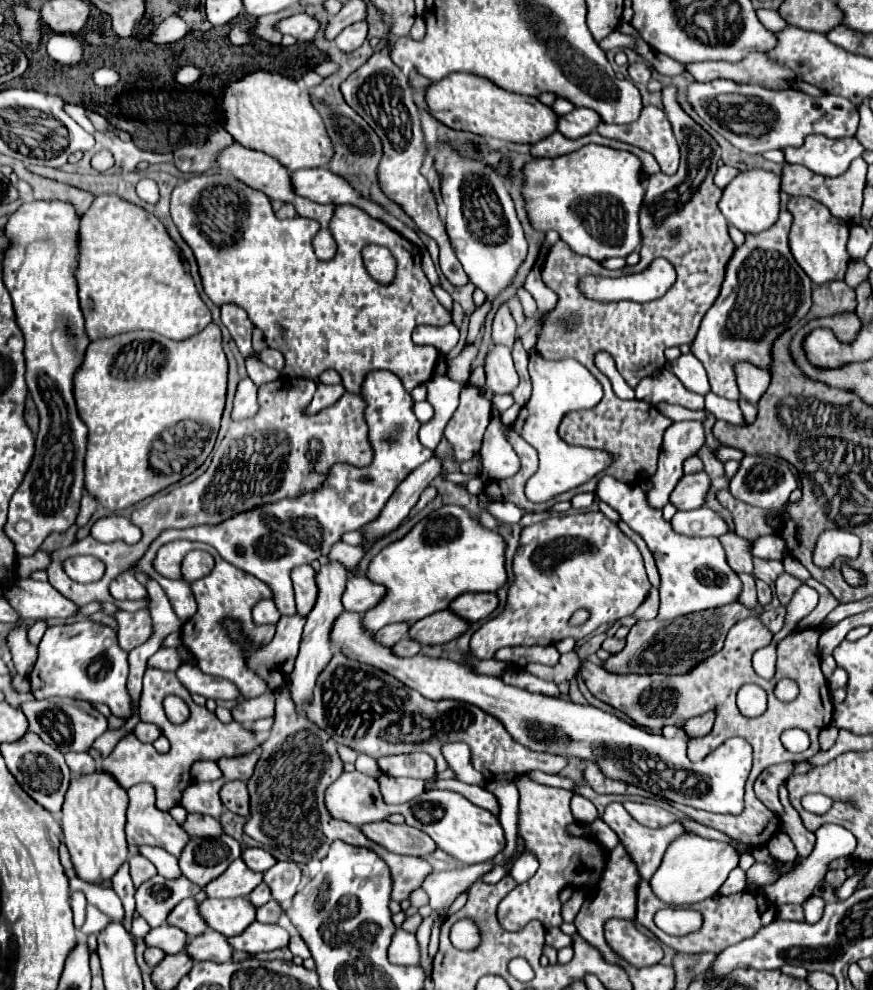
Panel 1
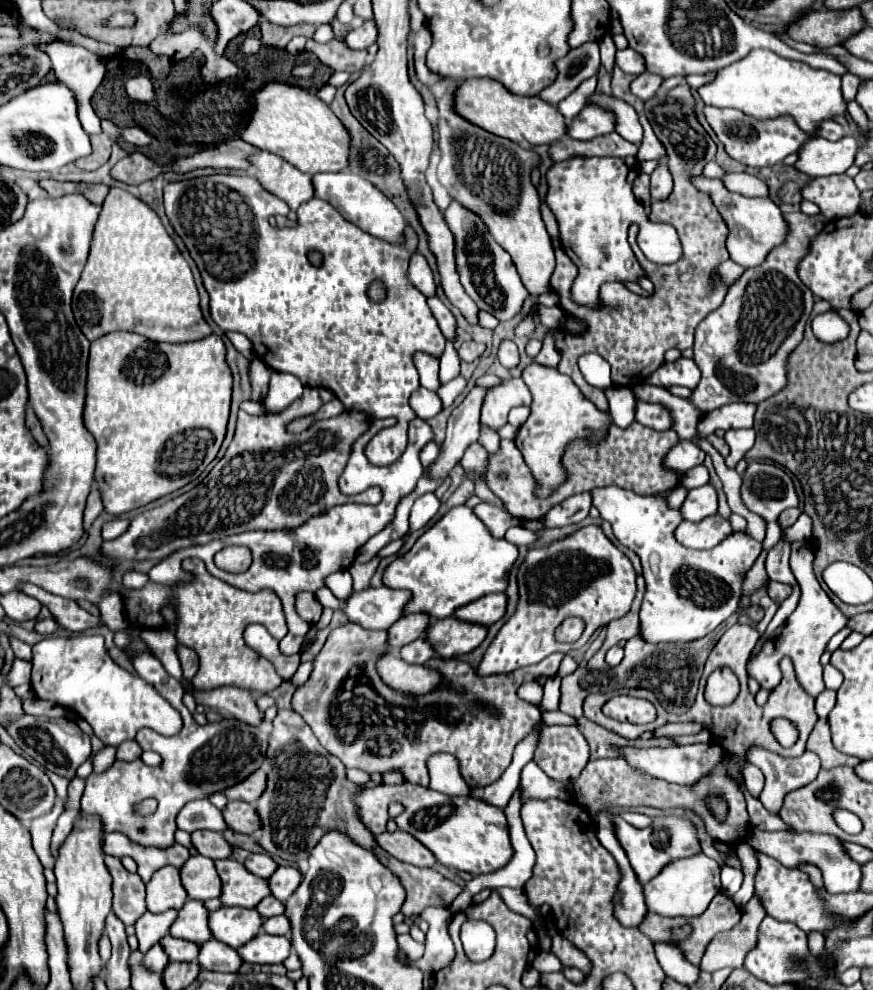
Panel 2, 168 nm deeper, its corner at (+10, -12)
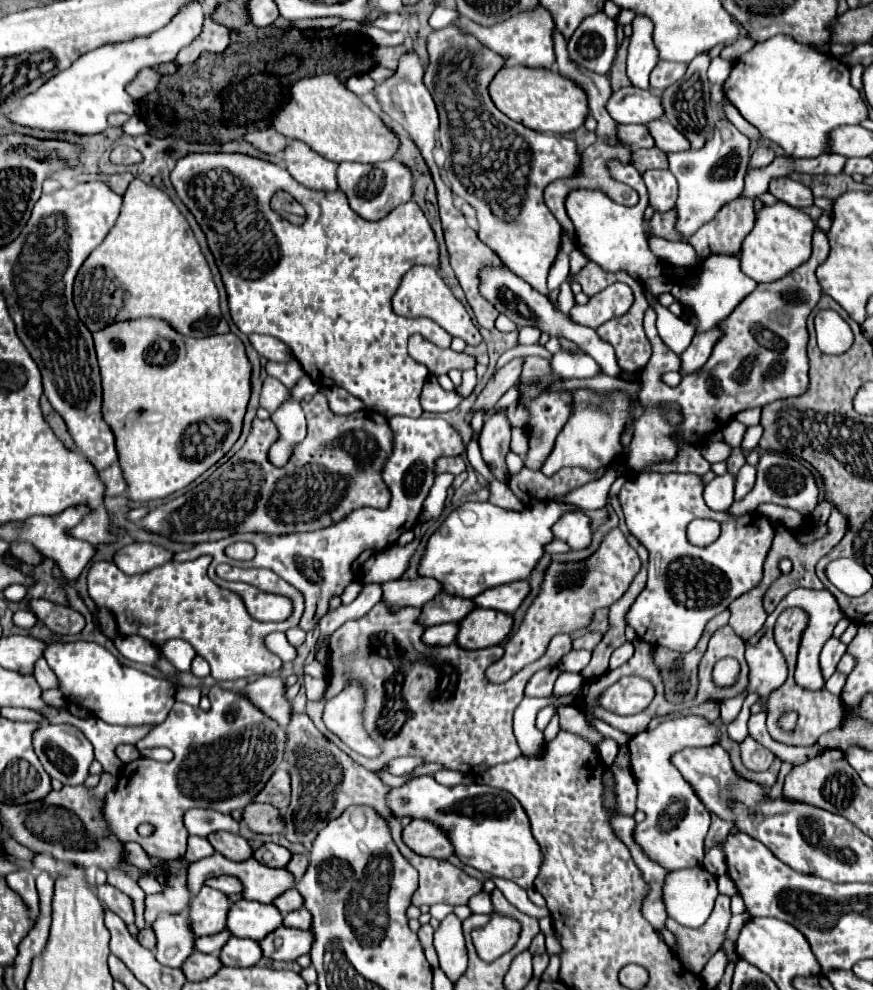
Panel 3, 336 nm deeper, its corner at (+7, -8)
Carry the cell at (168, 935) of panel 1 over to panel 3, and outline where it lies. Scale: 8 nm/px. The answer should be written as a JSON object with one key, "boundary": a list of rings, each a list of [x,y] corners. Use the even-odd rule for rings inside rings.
{"boundary":[[[222,930],[220,934],[214,934],[214,936],[200,936],[200,938],[194,938],[194,948],[198,952],[204,952],[204,954],[218,954],[220,948],[224,946],[224,942],[228,940],[228,930]]]}

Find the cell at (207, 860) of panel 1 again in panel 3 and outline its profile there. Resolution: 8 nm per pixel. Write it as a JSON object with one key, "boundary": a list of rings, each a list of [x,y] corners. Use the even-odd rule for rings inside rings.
{"boundary":[[[216,876],[216,878],[208,878],[204,882],[204,886],[210,886],[210,888],[216,888],[224,894],[240,894],[242,886],[240,886],[240,880],[238,878],[232,878],[232,876]]]}

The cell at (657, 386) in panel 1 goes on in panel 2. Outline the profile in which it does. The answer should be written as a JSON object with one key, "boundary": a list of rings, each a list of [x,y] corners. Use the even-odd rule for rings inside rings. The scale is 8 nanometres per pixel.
{"boundary":[[[795,212],[795,214],[785,214],[785,220],[791,220],[789,222],[789,236],[787,240],[775,248],[767,260],[757,266],[757,268],[747,268],[743,272],[743,276],[739,278],[739,282],[735,282],[723,304],[713,310],[699,326],[697,326],[697,332],[695,332],[695,362],[697,366],[701,368],[701,380],[697,384],[697,388],[691,392],[691,396],[685,400],[685,398],[679,398],[679,396],[673,396],[671,392],[667,392],[665,388],[659,388],[659,386],[651,386],[651,384],[639,384],[635,388],[635,394],[637,398],[645,400],[645,402],[659,402],[663,406],[667,406],[673,414],[673,420],[675,420],[675,432],[679,434],[679,438],[683,440],[694,440],[697,445],[711,457],[713,466],[716,473],[720,477],[723,490],[726,494],[728,505],[732,512],[743,516],[747,520],[746,533],[749,534],[755,540],[762,542],[766,535],[766,522],[757,514],[749,511],[743,504],[741,499],[740,487],[742,485],[742,477],[735,469],[730,469],[726,466],[724,458],[713,448],[713,446],[698,436],[697,422],[711,410],[715,408],[721,408],[725,404],[731,404],[731,402],[753,402],[753,404],[759,404],[763,402],[765,398],[771,398],[773,394],[781,392],[785,388],[785,382],[787,382],[787,360],[789,360],[789,354],[799,346],[799,342],[803,340],[803,328],[805,328],[805,322],[809,320],[811,316],[811,310],[813,310],[813,292],[799,280],[797,276],[797,262],[801,262],[801,258],[805,254],[809,254],[809,238],[813,238],[813,234],[819,234],[823,230],[823,224],[825,224],[825,216],[823,214],[817,214],[817,216],[807,216],[803,212]]]}

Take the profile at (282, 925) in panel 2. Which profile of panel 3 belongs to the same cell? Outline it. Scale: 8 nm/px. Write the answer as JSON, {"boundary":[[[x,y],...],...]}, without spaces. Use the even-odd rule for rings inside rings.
{"boundary":[[[300,908],[300,910],[294,910],[294,912],[286,914],[286,916],[284,916],[284,926],[308,930],[308,928],[310,928],[310,914],[308,914],[308,910]]]}

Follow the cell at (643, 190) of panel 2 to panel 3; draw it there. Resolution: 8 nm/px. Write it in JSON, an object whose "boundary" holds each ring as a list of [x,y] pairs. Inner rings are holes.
{"boundary":[[[656,148],[634,150],[632,152],[632,166],[636,166],[636,170],[640,174],[644,174],[646,170],[652,170],[652,168],[668,168],[668,160],[664,158],[664,152],[656,150]]]}

